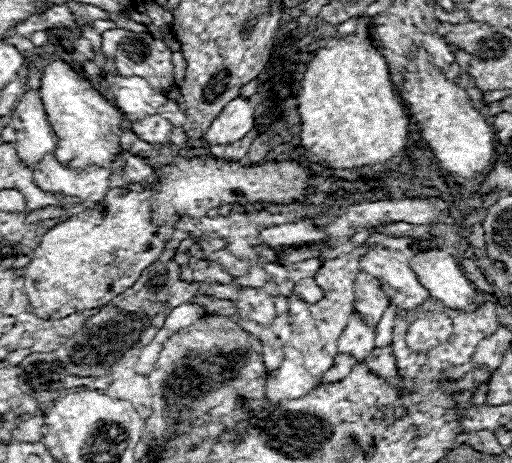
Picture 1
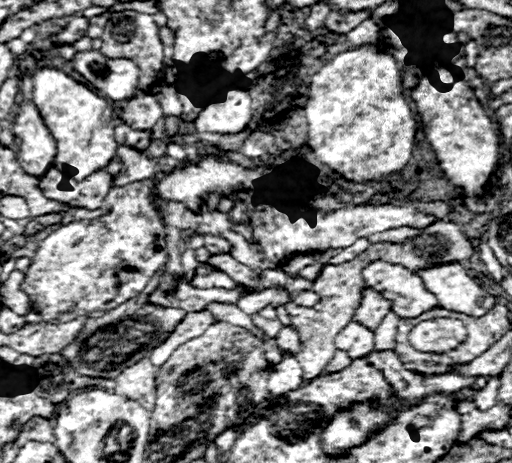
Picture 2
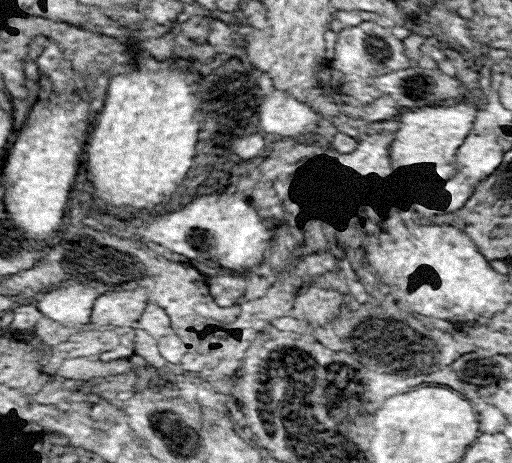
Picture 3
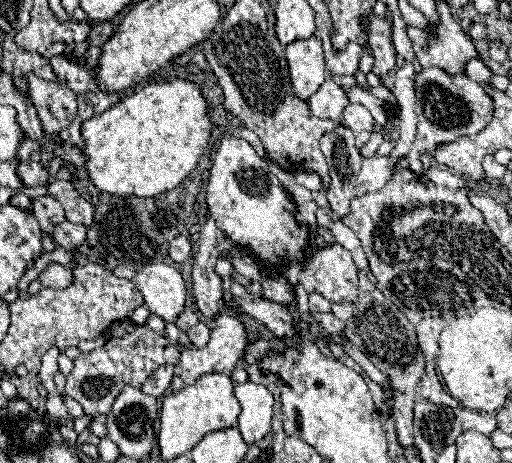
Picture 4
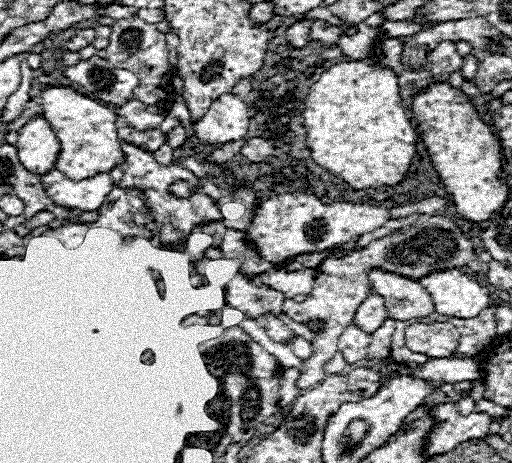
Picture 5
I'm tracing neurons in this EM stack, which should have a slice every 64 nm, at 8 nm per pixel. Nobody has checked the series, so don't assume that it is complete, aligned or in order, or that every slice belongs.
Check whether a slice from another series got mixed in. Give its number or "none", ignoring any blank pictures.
none

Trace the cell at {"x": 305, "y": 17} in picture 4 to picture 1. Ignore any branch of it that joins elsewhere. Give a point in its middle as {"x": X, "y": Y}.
{"x": 438, "y": 270}

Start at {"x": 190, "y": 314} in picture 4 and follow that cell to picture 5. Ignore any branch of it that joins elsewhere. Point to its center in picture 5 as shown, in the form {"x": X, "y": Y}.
{"x": 177, "y": 138}

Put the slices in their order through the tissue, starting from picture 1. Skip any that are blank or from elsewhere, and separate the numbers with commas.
1, 2, 5, 3, 4

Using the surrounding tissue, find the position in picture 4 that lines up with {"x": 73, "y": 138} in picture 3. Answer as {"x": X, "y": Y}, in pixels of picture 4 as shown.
{"x": 127, "y": 78}

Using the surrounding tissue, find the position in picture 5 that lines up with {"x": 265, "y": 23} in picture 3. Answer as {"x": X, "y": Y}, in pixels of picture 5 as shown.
{"x": 242, "y": 30}

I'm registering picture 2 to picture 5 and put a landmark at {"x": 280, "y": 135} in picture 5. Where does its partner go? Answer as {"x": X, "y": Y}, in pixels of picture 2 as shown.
{"x": 279, "y": 133}

